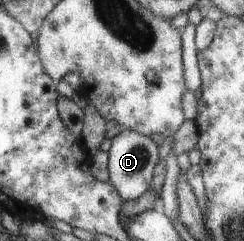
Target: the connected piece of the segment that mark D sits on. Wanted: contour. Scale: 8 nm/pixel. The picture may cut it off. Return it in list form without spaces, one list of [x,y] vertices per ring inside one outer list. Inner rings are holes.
[[[121,128],[110,140],[107,150],[108,183],[115,187],[124,201],[133,200],[150,188],[154,166],[159,160],[157,145],[147,135]]]

